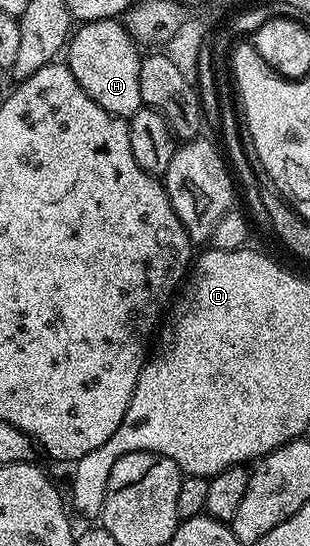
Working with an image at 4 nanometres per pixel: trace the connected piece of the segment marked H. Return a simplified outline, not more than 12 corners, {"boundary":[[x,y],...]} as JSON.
{"boundary":[[120,20],[72,30],[67,64],[103,111],[143,108],[143,57]]}

